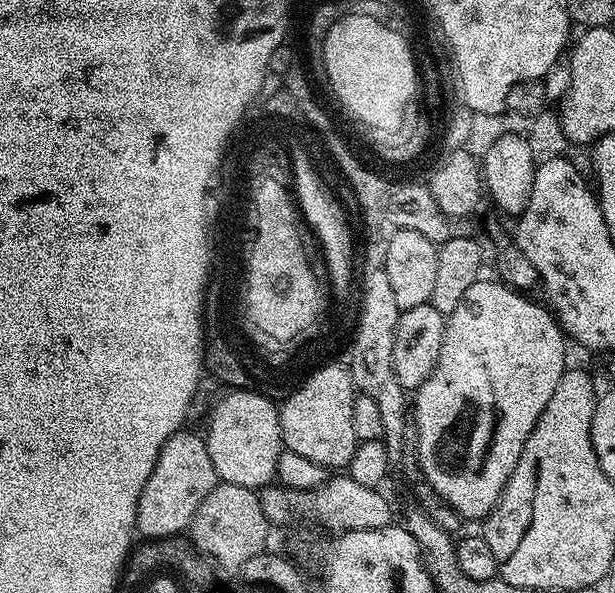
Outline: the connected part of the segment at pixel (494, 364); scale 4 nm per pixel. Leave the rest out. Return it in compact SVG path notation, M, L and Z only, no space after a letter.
M486 278L475 280L473 286L469 286L469 290L465 290L461 302L457 302L457 310L453 310L445 317L447 325L441 342L441 354L437 358L437 366L433 370L433 374L429 374L427 381L413 392L413 436L415 432L415 452L419 455L419 468L423 471L420 472L422 479L426 480L427 485L436 496L442 498L444 504L448 504L467 522L482 521L495 509L495 504L501 498L504 486L509 482L509 478L521 458L521 450L525 446L533 426L541 418L545 406L549 406L549 398L553 398L553 390L557 390L557 382L561 382L563 373L569 364L567 361L568 341L554 315L542 303L540 303L541 305L534 304L533 301L526 300L528 298L526 295L520 294L514 288L492 280L486 280Z

